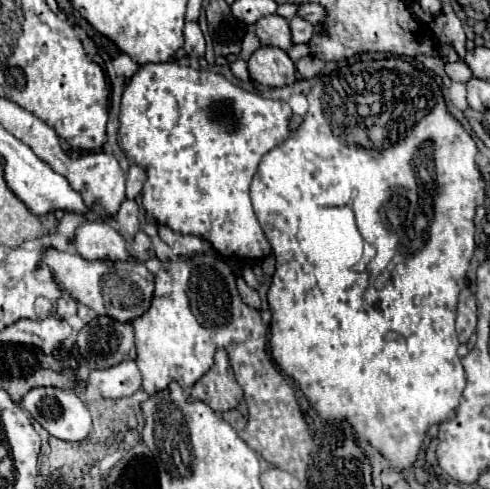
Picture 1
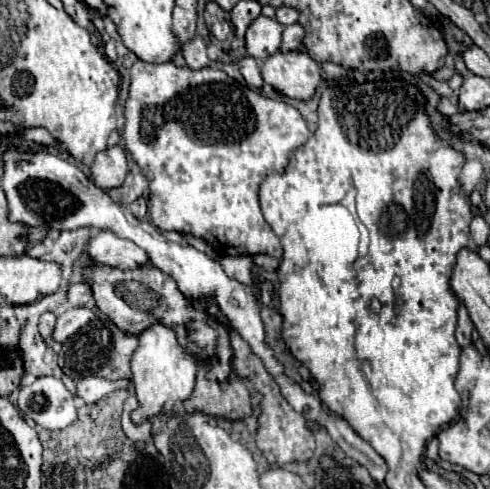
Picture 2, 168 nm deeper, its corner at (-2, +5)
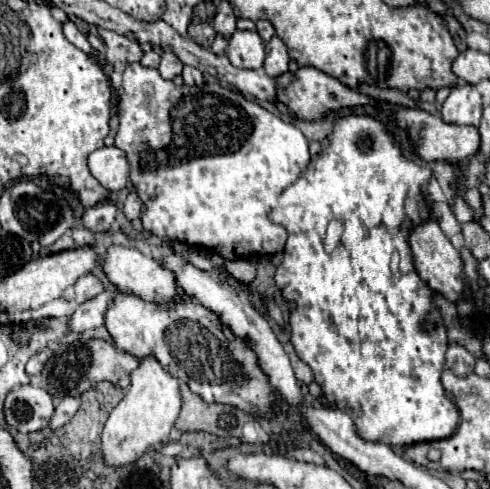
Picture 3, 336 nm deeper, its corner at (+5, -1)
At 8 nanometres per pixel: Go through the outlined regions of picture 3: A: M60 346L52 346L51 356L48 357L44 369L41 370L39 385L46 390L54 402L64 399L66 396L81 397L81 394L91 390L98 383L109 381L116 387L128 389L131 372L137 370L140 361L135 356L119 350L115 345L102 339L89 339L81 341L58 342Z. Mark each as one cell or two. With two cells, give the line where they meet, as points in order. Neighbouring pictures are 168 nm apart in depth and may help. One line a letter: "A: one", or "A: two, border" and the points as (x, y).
A: one

